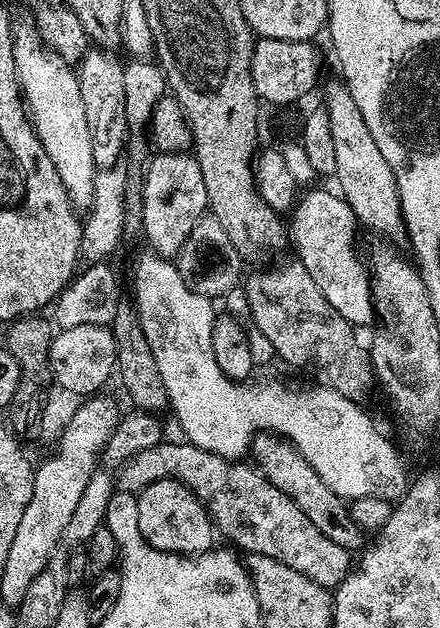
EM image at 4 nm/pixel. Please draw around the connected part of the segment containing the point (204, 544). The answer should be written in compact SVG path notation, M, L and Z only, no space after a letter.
M163 478L139 491L135 499L138 504L138 526L142 536L154 549L185 556L195 556L213 549L212 517L184 482L176 478Z

